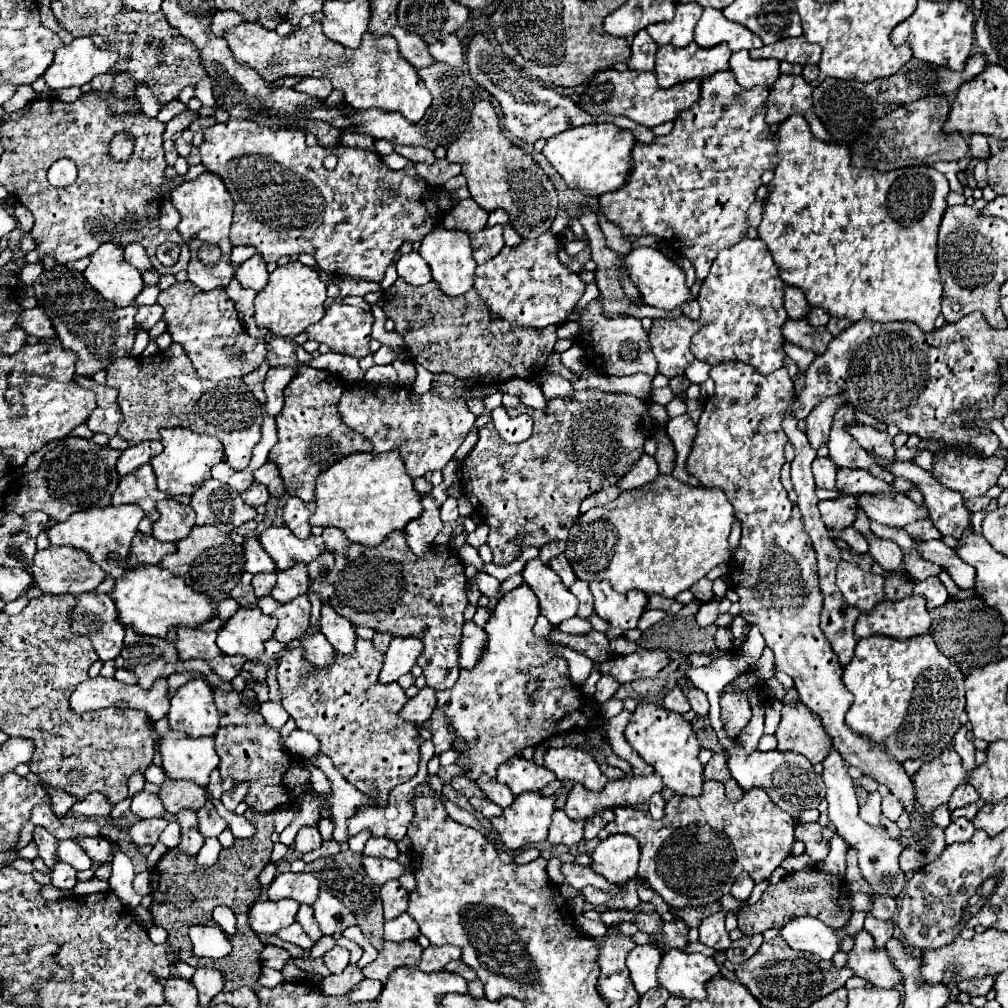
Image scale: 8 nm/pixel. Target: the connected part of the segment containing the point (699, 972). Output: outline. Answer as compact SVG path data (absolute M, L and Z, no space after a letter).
M669 949L661 959L657 975L661 987L669 993L681 993L685 999L705 999L705 985L721 973L713 957Z

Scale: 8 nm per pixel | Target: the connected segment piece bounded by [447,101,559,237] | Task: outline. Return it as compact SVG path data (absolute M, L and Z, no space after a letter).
M491 101L475 103L467 129L447 147L447 161L461 163L461 173L467 177L469 193L477 205L485 211L505 209L511 215L511 225L521 233L521 237L539 237L551 229L553 217L559 209L555 185L531 153L507 139Z

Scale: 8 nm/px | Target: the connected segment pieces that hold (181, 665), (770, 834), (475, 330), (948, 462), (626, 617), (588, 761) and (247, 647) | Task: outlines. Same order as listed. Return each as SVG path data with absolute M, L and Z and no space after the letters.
M127 627L125 645L121 649L121 657L125 659L123 669L131 669L135 673L135 677L137 677L137 685L143 687L143 689L151 689L151 685L157 679L161 679L161 677L169 677L171 673L183 673L183 671L203 673L203 675L207 675L207 679L215 687L221 687L221 679L215 673L211 673L211 667L205 661L179 661L177 659L177 649L175 649L175 643L173 641L175 641L173 631L169 631L169 637L157 639L157 637L149 637L149 635L139 635L131 627Z
M705 781L705 791L703 791L699 797L673 795L673 797L667 801L667 805L665 805L665 815L663 815L659 821L655 821L649 811L639 811L639 809L637 809L637 811L635 811L635 809L631 809L631 811L629 811L629 809L619 809L619 811L625 811L625 825L621 825L621 829L615 827L615 833L631 833L631 835L637 835L637 841L639 841L639 845L641 845L639 879L645 881L651 889L655 889L655 891L665 899L665 903L671 905L671 907L675 907L675 909L683 909L683 907L687 907L687 905L689 905L689 907L705 907L705 905L717 901L719 897L723 897L723 895L729 893L729 889L731 889L735 877L737 877L739 873L743 873L743 871L749 873L755 883L765 881L765 879L773 873L773 869L779 867L779 865L783 863L783 859L791 855L793 843L795 843L795 837L793 837L795 819L793 819L787 811L783 811L783 809L779 809L775 803L771 803L771 799L767 797L767 793L765 793L763 789L749 789L749 791L745 791L745 795L743 795L737 803L731 803L731 801L725 797L725 787L723 787L721 783L717 783L717 781Z
M399 277L383 291L381 309L395 321L395 333L405 339L407 351L413 355L417 365L423 365L435 375L451 373L477 385L497 385L511 377L537 377L539 369L545 369L557 341L557 327L553 325L545 329L531 329L491 319L475 289L461 297L447 297L435 281L413 287Z
M941 449L941 453L933 455L931 475L945 487L959 491L963 499L971 499L985 495L997 483L1003 469L1005 461L995 455L975 457L955 449Z
M591 581L589 589L595 597L595 613L609 621L607 637L619 637L627 629L637 627L637 621L641 613L647 607L647 595L641 591L629 591L629 593L617 593L609 583L605 581Z
M559 747L545 753L545 763L549 771L557 775L559 781L571 779L585 785L589 791L605 789L607 777L599 771L597 761L583 747Z
M239 607L225 627L217 631L217 645L225 655L241 655L259 661L265 653L265 643L275 633L275 627L275 617L263 615L259 607Z

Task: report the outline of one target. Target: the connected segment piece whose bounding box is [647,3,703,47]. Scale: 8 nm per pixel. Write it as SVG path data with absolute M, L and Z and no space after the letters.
M677 3L675 19L669 23L657 23L649 25L647 33L653 37L657 45L673 45L673 47L685 47L693 41L693 27L697 25L701 17L701 5L693 3Z

